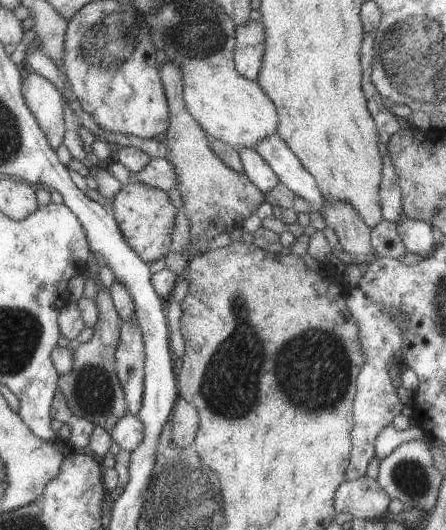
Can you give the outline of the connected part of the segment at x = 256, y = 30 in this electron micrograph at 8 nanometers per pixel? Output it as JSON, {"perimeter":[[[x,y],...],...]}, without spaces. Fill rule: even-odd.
{"perimeter":[[[250,18],[244,25],[235,27],[233,51],[234,69],[246,79],[256,81],[264,53],[264,30],[261,22]]]}

